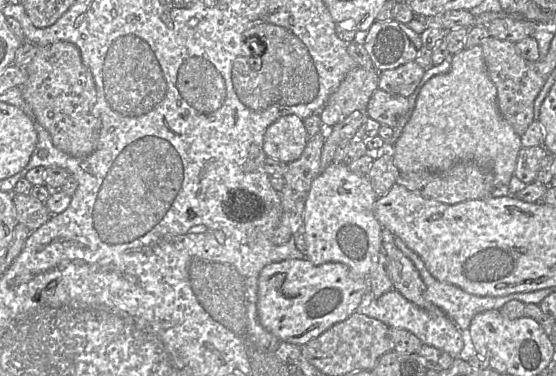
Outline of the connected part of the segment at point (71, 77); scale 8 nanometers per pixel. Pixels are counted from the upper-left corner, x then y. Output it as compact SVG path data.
M66 41L37 46L26 72L27 80L20 87L22 96L32 109L35 121L50 134L54 146L75 158L93 153L98 145L102 124L93 115L97 101L94 78L83 63L78 47Z

